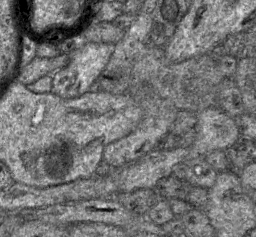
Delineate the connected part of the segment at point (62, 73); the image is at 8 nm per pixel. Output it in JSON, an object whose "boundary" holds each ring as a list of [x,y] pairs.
{"boundary":[[[80,39],[80,45],[73,51],[73,53],[66,53],[71,54],[71,59],[69,63],[64,68],[52,74],[51,92],[57,94],[62,98],[74,98],[88,92],[89,90],[91,90],[91,86],[97,80],[97,78],[105,68],[113,51],[114,51],[114,44],[104,42],[82,41]]]}

